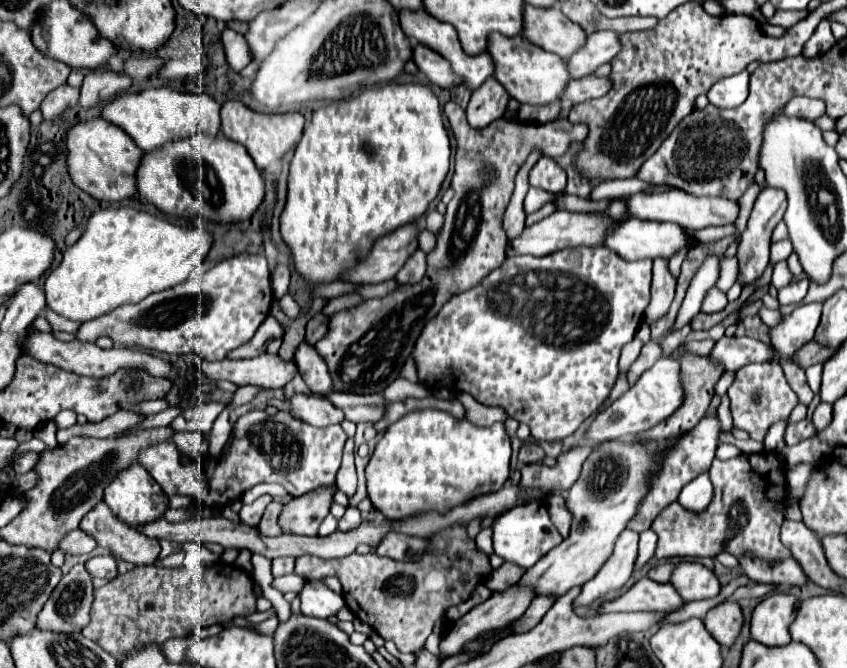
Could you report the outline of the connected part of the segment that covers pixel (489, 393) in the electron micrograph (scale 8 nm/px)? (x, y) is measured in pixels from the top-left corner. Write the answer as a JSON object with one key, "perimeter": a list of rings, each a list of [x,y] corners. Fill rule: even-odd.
{"perimeter":[[[577,246],[577,248],[565,248],[541,258],[535,256],[515,256],[511,260],[505,260],[499,268],[495,268],[493,272],[489,272],[475,288],[453,296],[441,310],[439,316],[435,316],[435,320],[431,320],[431,324],[425,324],[423,334],[419,334],[419,340],[413,348],[413,360],[417,366],[417,376],[419,382],[429,386],[429,388],[449,388],[453,392],[467,392],[471,394],[479,404],[483,406],[499,406],[505,410],[505,414],[509,418],[515,418],[521,424],[527,424],[531,430],[531,438],[535,438],[537,442],[555,442],[555,440],[563,440],[567,436],[571,436],[581,424],[583,420],[587,420],[595,410],[599,410],[599,406],[607,400],[617,374],[619,374],[619,356],[621,356],[621,348],[633,340],[639,322],[643,320],[643,310],[649,304],[649,286],[651,286],[651,260],[637,260],[637,262],[629,262],[623,260],[617,252],[611,252],[603,246]]]}

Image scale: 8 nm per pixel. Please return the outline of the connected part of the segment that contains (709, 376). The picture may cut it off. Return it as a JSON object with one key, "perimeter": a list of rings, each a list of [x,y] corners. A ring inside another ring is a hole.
{"perimeter":[[[683,354],[679,364],[681,364],[681,370],[683,370],[683,386],[685,386],[685,402],[683,402],[683,406],[673,416],[663,420],[659,426],[655,426],[655,428],[651,428],[647,432],[641,432],[637,438],[641,438],[641,440],[665,440],[669,436],[689,432],[705,416],[707,406],[709,406],[709,402],[713,398],[713,392],[715,392],[713,388],[721,378],[723,368],[719,368],[719,364],[711,364],[709,356],[697,356],[697,354]]]}

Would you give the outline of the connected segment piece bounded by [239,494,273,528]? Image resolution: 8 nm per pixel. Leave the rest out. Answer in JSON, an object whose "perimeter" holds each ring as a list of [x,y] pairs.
{"perimeter":[[[263,494],[263,496],[259,496],[253,504],[243,506],[241,512],[239,512],[241,522],[247,524],[247,526],[251,526],[251,528],[257,528],[257,526],[259,526],[259,520],[261,520],[261,516],[263,516],[263,512],[265,512],[265,508],[267,508],[267,504],[269,504],[271,500],[273,500],[273,498],[271,498],[269,494]]]}

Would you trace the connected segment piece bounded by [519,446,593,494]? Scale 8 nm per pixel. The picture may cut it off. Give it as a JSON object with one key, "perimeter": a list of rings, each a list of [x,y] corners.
{"perimeter":[[[577,446],[577,448],[567,450],[557,458],[555,468],[547,468],[545,464],[527,464],[521,468],[519,484],[523,484],[523,488],[535,486],[537,490],[541,492],[545,490],[551,494],[567,492],[571,484],[579,478],[581,466],[591,454],[591,450],[593,448],[589,446]]]}

